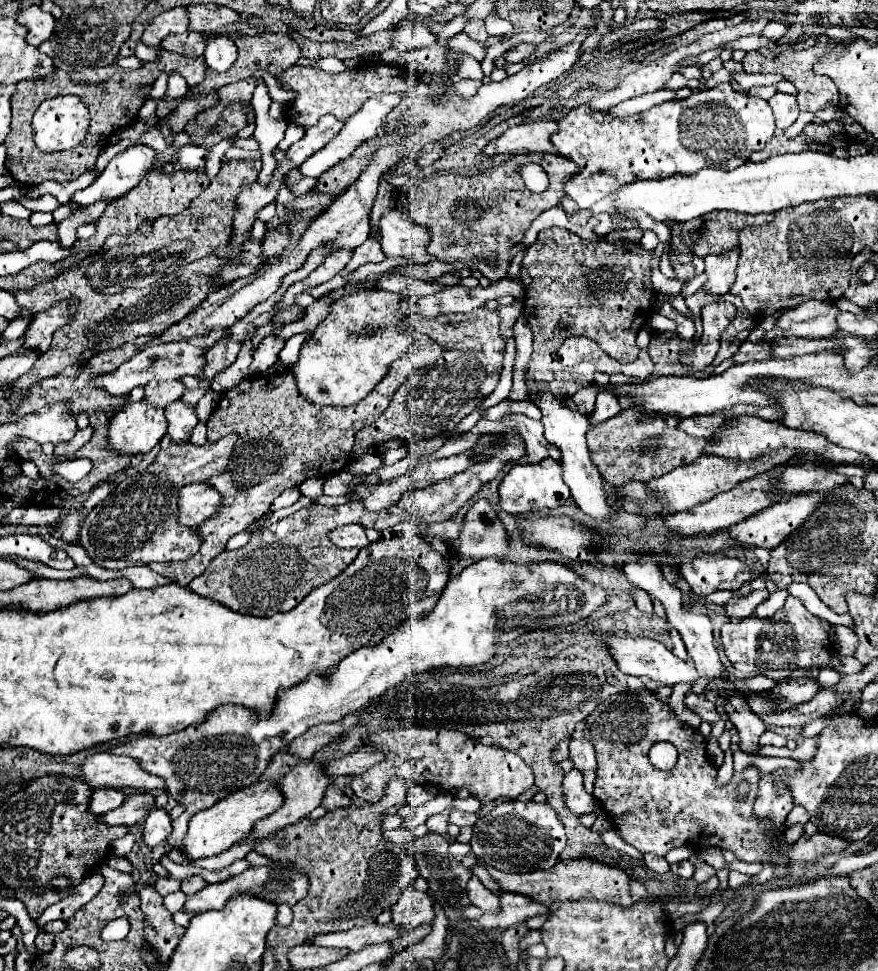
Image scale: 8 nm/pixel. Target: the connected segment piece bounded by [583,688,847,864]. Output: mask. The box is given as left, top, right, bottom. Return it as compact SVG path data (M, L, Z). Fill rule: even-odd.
M649 690L623 692L605 700L587 716L583 736L589 738L597 750L597 780L593 796L603 802L603 808L613 818L621 838L635 846L639 852L653 852L665 856L671 848L683 844L695 846L717 846L723 850L733 850L743 862L769 862L773 856L787 856L799 862L811 862L819 854L841 852L847 840L816 832L811 837L801 836L797 842L789 844L785 840L785 826L779 830L771 820L759 820L753 816L753 804L757 798L759 768L749 766L743 772L733 774L729 784L717 786L717 768L709 762L705 752L707 738L697 730L683 726L671 716L665 702L651 696ZM619 732L627 734L627 740L619 740ZM667 740L677 752L677 764L661 772L653 768L647 754L655 742ZM747 780L751 792L745 802L735 800L735 784Z

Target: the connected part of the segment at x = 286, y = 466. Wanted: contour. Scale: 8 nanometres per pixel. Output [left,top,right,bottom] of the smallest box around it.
[151,338,445,586]

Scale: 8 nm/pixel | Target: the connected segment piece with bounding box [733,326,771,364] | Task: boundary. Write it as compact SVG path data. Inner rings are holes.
M757 326L755 330L751 330L747 340L741 344L739 352L733 356L733 362L745 364L745 362L751 362L751 360L769 360L771 358L771 352L769 352L771 342L765 342L763 336L765 336L763 328Z

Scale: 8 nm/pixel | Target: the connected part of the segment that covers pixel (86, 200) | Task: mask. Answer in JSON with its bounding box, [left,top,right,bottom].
[73,144,157,206]

